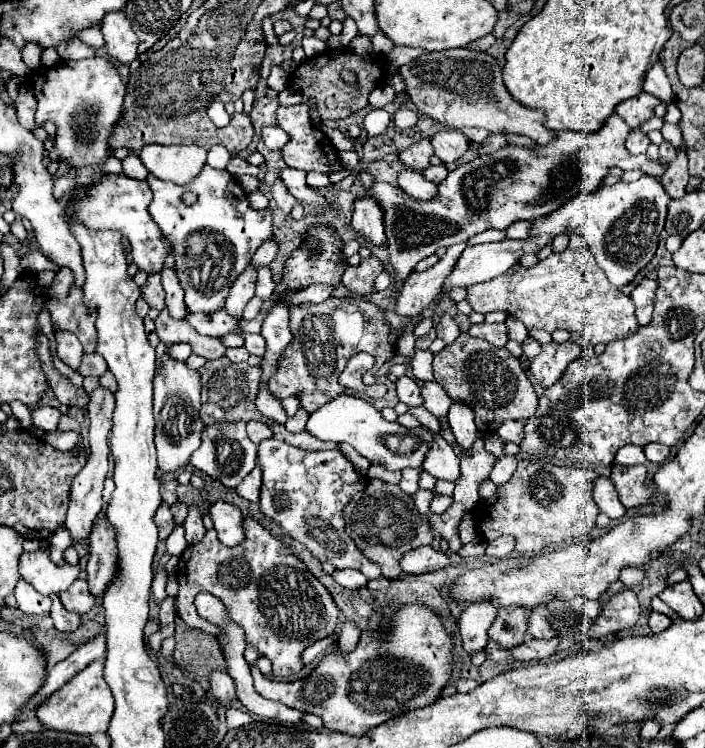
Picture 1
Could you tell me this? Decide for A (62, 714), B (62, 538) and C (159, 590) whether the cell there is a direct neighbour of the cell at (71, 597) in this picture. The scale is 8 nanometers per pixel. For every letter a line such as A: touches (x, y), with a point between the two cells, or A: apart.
A: apart
B: apart
C: apart

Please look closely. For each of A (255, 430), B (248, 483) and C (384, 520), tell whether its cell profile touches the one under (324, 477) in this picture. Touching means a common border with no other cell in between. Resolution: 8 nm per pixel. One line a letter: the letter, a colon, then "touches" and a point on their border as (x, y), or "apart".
A: touches (264, 439)
B: touches (261, 482)
C: touches (351, 537)

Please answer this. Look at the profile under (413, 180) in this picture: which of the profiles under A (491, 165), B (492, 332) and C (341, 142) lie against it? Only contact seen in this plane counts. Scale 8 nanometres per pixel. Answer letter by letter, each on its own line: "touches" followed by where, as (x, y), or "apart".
A: touches (413, 197)
B: apart
C: apart

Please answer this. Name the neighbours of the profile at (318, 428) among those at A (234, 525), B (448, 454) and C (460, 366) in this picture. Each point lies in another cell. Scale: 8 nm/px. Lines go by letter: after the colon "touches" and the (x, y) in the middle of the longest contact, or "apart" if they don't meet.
A: apart
B: touches (426, 450)
C: apart

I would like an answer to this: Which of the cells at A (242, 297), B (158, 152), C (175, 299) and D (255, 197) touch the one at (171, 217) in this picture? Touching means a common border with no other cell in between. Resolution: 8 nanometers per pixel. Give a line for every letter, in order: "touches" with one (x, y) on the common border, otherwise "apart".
A: touches (233, 281)
B: touches (172, 181)
C: touches (183, 290)
D: touches (252, 206)

